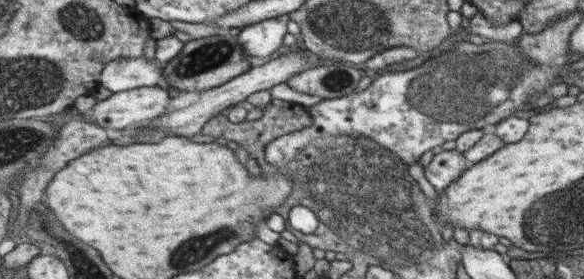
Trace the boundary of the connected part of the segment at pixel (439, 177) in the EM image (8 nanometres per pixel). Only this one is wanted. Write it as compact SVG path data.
M453 148L434 154L430 162L423 168L423 173L438 194L448 189L466 168L463 152Z

